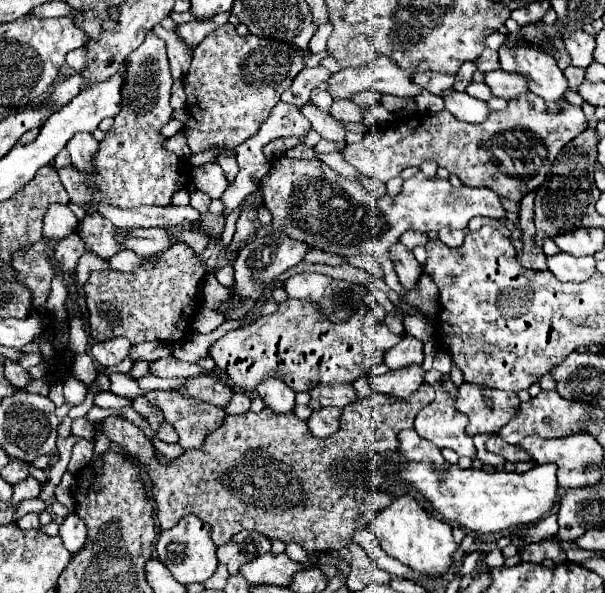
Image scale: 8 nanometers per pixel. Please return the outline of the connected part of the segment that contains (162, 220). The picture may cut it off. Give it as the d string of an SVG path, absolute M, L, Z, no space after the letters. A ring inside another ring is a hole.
M108 204L94 206L98 214L108 218L116 228L152 228L178 226L184 220L196 222L200 212L192 206L164 206L164 208L114 208Z

